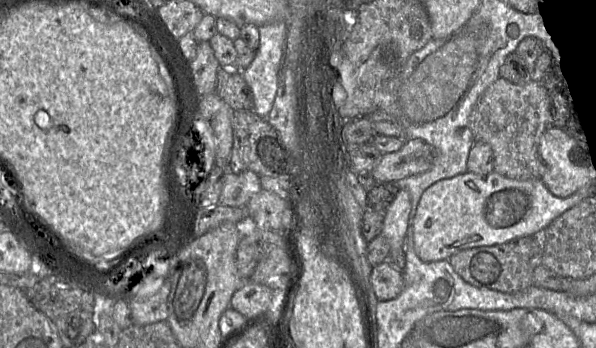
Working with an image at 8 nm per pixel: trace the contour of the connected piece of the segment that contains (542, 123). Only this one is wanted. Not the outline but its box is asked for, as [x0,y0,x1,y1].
[469,77,553,180]

